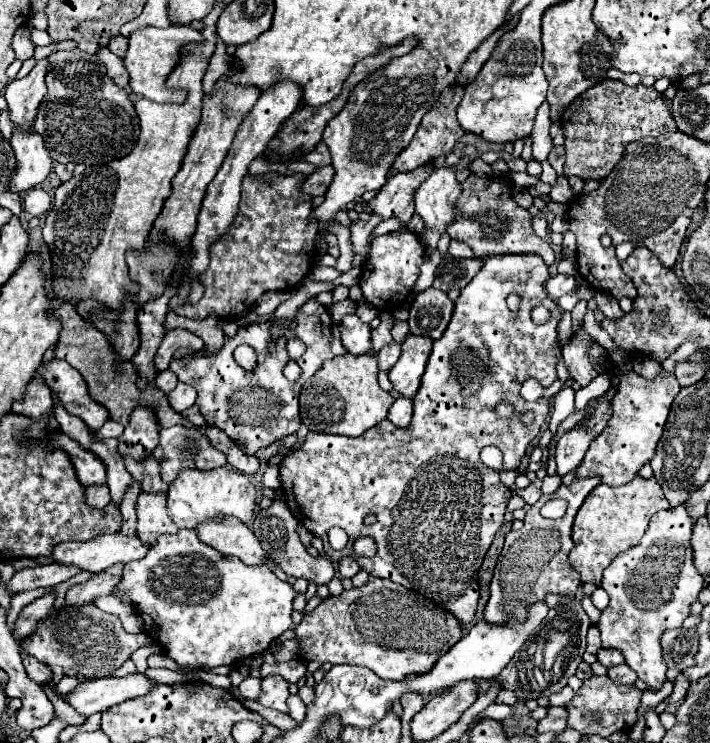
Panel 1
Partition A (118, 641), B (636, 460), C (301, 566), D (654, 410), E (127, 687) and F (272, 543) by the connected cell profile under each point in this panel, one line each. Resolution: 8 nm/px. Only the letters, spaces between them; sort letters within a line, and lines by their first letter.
A
B D
C F
E

